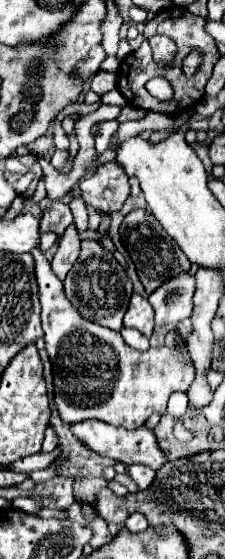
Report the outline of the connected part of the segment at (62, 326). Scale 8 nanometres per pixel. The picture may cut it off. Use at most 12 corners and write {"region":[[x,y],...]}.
{"region":[[42,252],[60,420],[134,430],[194,378],[182,336],[132,350],[82,318]]}

